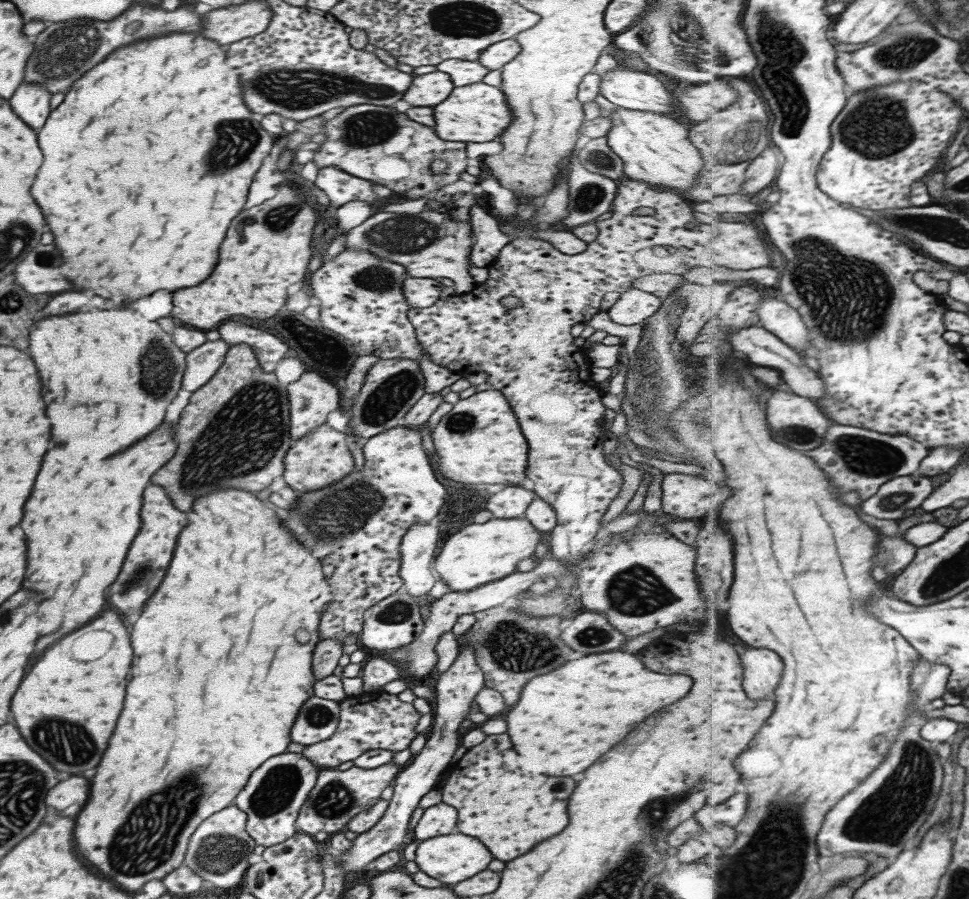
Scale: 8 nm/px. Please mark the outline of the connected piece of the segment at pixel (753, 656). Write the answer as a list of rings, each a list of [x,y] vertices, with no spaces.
[[[750,647],[741,650],[741,654],[747,694],[753,700],[774,698],[786,670],[783,658],[767,648]]]

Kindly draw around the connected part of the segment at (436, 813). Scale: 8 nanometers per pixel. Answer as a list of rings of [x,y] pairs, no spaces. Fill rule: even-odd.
[[[441,802],[424,809],[420,820],[412,828],[412,839],[428,840],[434,836],[449,834],[455,828],[455,808]]]

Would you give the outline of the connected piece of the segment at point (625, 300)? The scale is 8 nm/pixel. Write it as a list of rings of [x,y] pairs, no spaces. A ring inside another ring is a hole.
[[[631,287],[619,295],[606,313],[615,324],[637,324],[650,317],[657,310],[661,301],[662,299],[650,292]]]

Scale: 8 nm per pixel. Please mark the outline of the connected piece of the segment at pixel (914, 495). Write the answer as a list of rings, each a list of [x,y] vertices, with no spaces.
[[[901,476],[883,484],[877,494],[867,498],[860,507],[867,515],[898,522],[920,508],[933,490],[935,484],[929,477]]]

